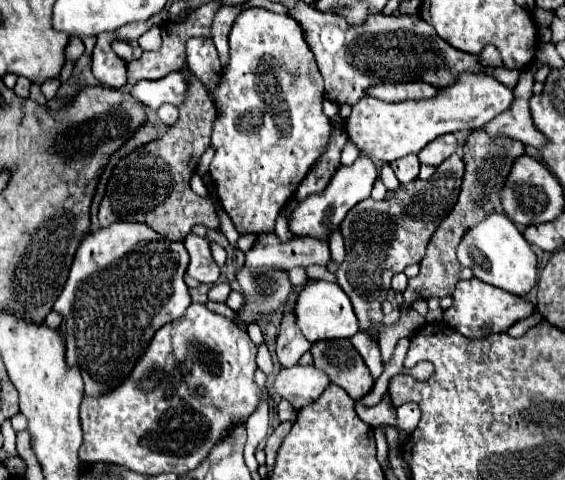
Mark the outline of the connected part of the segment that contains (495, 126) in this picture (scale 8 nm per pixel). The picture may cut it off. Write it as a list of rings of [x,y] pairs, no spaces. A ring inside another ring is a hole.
[[[529,66],[521,72],[519,92],[515,90],[515,98],[513,98],[511,106],[485,126],[485,130],[491,136],[495,136],[495,134],[497,136],[501,136],[501,134],[511,136],[527,146],[533,146],[533,148],[541,148],[547,144],[547,138],[535,128],[531,110],[529,110],[529,98],[533,96],[533,92],[531,92],[533,74],[535,74],[533,66]]]

